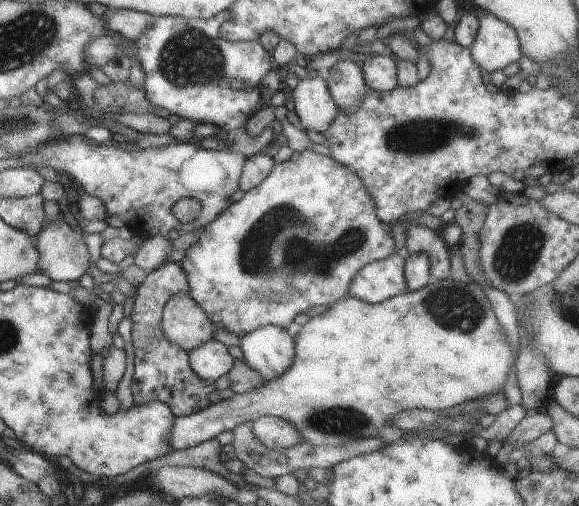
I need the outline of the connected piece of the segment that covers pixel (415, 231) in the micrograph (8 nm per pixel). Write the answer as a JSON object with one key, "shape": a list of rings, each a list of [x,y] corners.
{"shape":[[[417,225],[408,226],[404,248],[410,255],[428,254],[428,283],[446,279],[449,276],[450,247],[438,234],[434,234],[432,229]]]}

